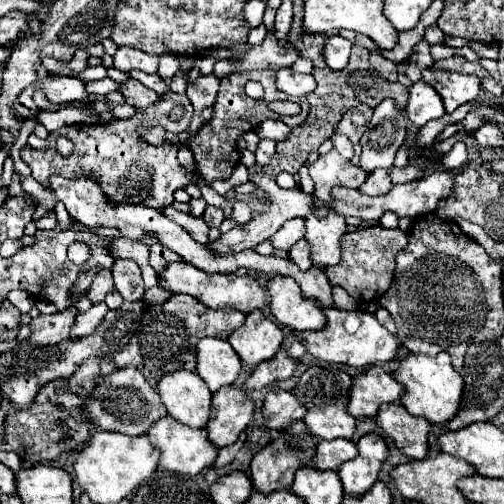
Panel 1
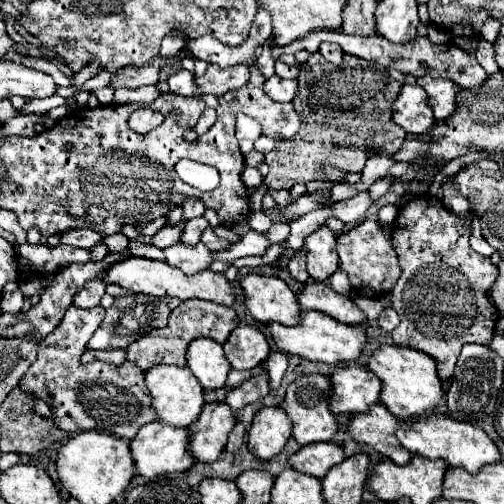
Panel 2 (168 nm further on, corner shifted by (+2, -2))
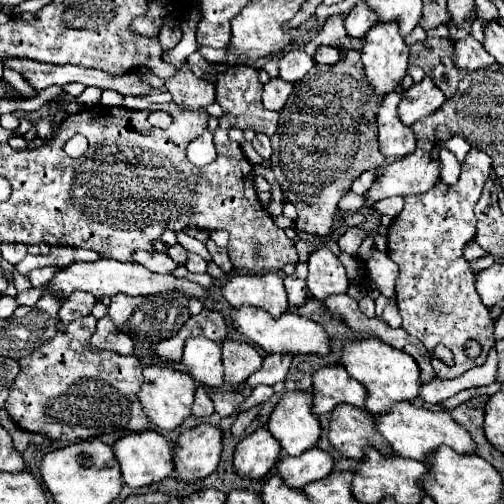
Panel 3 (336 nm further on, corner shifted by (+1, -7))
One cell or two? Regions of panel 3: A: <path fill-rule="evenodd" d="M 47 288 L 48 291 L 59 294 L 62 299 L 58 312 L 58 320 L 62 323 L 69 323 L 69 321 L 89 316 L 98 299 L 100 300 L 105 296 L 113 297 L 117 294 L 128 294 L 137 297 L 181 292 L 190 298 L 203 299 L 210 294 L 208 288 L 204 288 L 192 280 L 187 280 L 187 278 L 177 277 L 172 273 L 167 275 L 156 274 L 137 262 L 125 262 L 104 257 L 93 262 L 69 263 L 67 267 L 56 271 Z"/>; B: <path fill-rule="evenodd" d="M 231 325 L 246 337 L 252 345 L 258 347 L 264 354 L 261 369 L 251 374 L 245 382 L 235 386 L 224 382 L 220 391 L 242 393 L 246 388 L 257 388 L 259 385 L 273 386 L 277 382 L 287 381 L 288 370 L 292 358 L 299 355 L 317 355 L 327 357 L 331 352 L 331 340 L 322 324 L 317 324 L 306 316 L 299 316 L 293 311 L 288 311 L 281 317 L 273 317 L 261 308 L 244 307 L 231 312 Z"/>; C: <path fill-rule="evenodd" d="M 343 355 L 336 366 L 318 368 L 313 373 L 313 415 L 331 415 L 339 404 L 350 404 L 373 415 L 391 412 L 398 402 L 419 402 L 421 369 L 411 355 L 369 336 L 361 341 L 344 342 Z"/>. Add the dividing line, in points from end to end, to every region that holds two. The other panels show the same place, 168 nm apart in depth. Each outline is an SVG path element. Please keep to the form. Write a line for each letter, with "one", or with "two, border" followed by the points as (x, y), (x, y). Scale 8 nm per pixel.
A: two, border (98, 298), (90, 291), (75, 290), (62, 299)
B: two, border (264, 354), (289, 353), (294, 356)
C: two, border (340, 362), (346, 371), (365, 388), (364, 408)

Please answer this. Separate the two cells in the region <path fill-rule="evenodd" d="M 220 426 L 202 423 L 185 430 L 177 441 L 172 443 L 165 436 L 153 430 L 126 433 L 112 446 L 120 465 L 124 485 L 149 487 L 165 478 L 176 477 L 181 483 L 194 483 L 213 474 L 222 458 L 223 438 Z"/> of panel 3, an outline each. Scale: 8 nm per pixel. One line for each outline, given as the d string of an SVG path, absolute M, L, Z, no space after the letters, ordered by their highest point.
M202 423L178 436L172 477L191 484L213 474L222 458L222 433L220 426Z
M144 430L137 433L126 433L125 436L115 442L112 448L126 486L149 487L153 483L172 477L174 473L174 443L159 432Z

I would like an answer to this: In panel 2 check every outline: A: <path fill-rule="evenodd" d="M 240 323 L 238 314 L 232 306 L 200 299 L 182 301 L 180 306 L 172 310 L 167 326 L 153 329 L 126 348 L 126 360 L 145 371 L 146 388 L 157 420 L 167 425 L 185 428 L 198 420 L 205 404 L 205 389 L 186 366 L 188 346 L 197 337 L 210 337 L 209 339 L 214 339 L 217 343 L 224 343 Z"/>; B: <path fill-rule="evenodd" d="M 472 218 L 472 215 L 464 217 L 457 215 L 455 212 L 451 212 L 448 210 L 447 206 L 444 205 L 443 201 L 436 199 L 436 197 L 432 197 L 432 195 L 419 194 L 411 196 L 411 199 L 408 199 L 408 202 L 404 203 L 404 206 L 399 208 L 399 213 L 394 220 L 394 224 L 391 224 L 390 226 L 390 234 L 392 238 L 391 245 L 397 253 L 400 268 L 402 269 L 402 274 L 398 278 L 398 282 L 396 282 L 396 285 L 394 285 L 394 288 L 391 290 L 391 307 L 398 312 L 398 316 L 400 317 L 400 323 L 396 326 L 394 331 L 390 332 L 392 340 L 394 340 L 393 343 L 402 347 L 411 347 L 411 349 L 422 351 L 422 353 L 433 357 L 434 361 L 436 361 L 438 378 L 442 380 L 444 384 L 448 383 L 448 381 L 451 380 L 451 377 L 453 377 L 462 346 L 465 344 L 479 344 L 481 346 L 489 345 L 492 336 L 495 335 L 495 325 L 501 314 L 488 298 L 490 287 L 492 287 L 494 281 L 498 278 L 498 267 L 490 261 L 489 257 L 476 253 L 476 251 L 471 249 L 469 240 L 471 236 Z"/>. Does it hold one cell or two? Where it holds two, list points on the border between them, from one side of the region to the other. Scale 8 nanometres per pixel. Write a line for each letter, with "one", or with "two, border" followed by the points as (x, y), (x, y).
A: two, border (185, 366), (154, 364), (145, 372)
B: one

